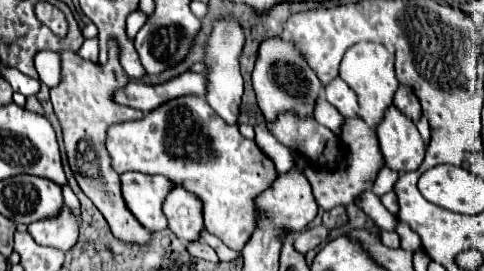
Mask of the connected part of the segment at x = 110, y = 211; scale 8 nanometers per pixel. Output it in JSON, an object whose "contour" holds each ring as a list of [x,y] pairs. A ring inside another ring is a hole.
{"contour":[[[110,38],[108,47],[113,47],[113,50],[109,51],[106,66],[96,64],[96,62],[86,62],[76,52],[68,52],[68,50],[60,52],[62,54],[62,80],[58,88],[50,88],[50,102],[62,126],[68,162],[70,162],[70,168],[74,172],[78,186],[102,212],[114,238],[126,244],[144,246],[152,240],[152,232],[146,230],[134,218],[134,214],[126,208],[122,200],[122,192],[120,192],[120,176],[110,168],[110,156],[106,152],[108,128],[118,122],[138,120],[142,118],[142,112],[114,102],[114,92],[128,84],[128,76],[124,68],[120,66],[119,48],[114,38]]]}

